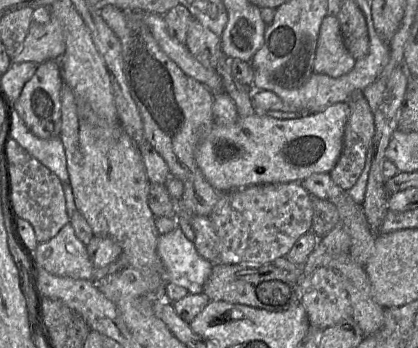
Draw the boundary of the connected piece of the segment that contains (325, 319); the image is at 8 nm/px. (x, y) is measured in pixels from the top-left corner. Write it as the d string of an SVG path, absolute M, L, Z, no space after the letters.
M320 266L300 280L301 303L312 328L324 329L351 318L351 304L339 275Z

